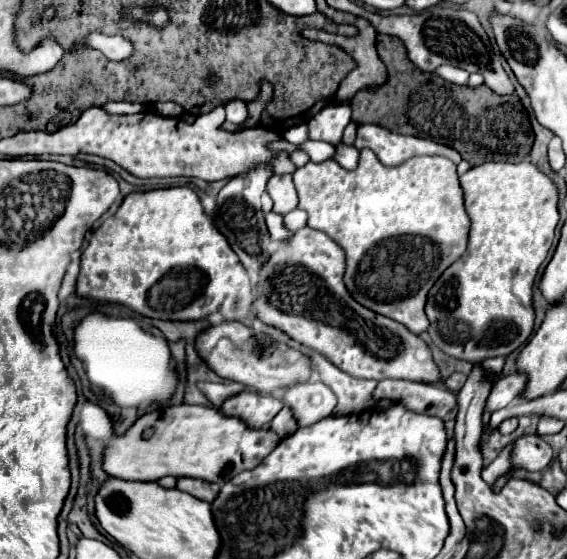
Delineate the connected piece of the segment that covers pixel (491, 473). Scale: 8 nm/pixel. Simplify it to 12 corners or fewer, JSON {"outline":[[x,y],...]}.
{"outline":[[509,442],[501,454],[483,470],[483,480],[491,486],[509,466]]}

